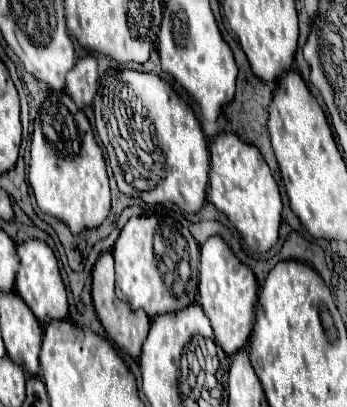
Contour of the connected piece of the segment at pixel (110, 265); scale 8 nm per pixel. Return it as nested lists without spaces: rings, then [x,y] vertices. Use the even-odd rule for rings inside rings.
[[[104,252],[100,254],[96,266],[94,266],[94,272],[92,272],[92,298],[94,298],[94,308],[96,308],[96,314],[102,322],[102,326],[106,328],[110,340],[126,350],[132,358],[140,358],[142,354],[142,342],[146,338],[146,332],[148,332],[148,326],[150,326],[150,318],[146,316],[146,312],[142,310],[130,310],[128,304],[124,304],[122,300],[118,300],[116,292],[114,292],[114,256],[110,252]]]

